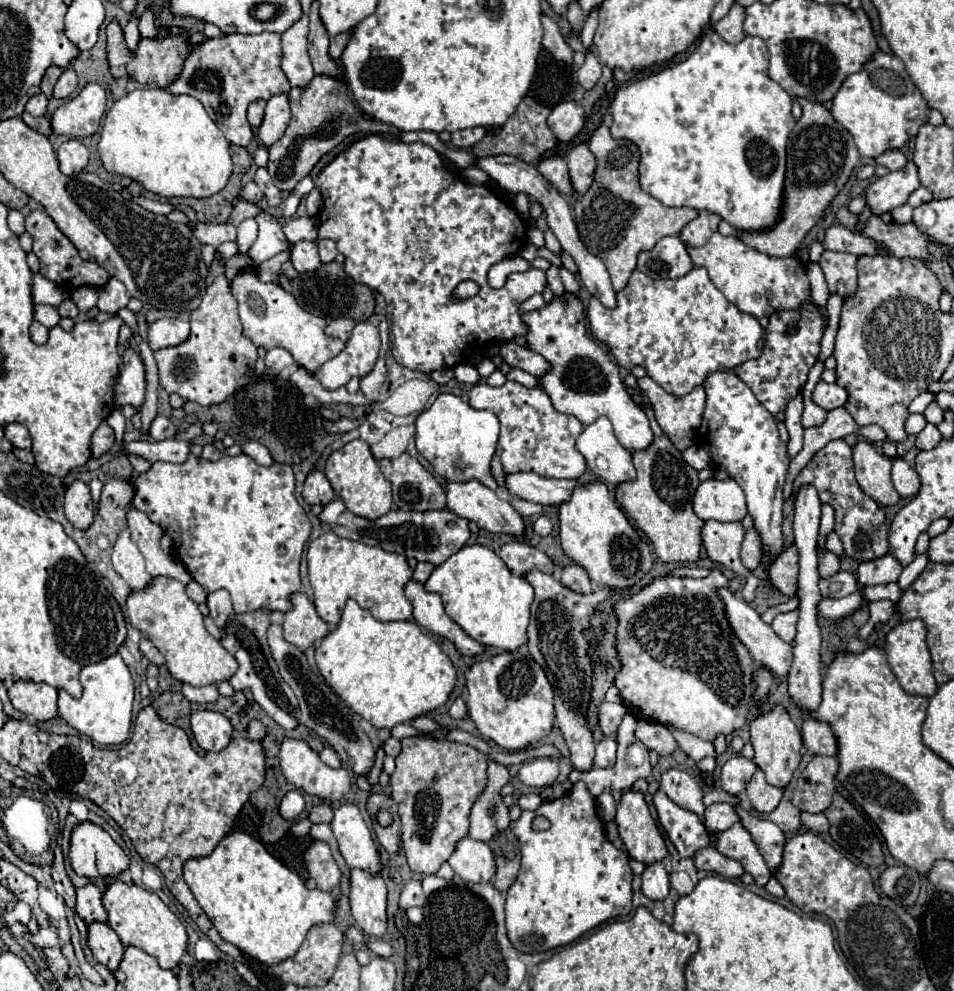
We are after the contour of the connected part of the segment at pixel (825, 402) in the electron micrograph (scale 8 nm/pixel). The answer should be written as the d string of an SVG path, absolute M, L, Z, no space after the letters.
M819 380L813 390L813 402L827 412L845 406L847 400L849 400L849 394L839 384L827 384L827 382Z

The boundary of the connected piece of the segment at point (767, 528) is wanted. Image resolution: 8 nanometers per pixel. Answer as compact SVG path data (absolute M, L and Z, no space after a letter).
M733 370L713 372L703 382L707 394L707 406L703 422L699 426L695 444L705 448L715 468L723 468L743 488L749 514L755 520L755 528L763 540L763 558L777 556L783 546L781 536L781 508L783 508L783 484L787 476L787 448L779 438L777 422L771 412L755 398L751 388L735 376Z

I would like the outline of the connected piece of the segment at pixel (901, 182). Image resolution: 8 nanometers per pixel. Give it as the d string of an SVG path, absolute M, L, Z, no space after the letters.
M911 160L905 168L889 172L883 178L877 178L867 190L865 200L871 206L873 214L891 212L893 208L907 202L911 192L915 192L921 186L919 182L919 170L915 162Z

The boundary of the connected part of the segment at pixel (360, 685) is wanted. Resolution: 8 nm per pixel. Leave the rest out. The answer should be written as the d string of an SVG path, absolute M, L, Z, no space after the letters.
M347 600L341 622L317 646L315 662L325 682L353 712L387 730L443 706L457 676L447 654L417 622L379 622L355 600Z

